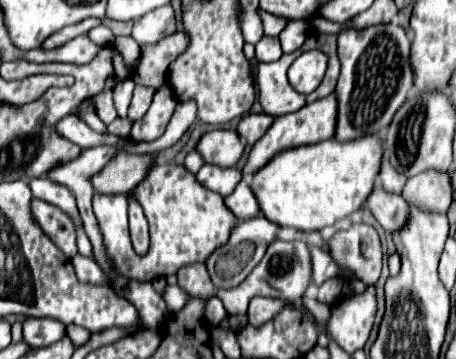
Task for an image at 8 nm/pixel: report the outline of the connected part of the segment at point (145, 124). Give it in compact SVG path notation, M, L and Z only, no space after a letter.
M160 87L154 95L154 101L152 101L148 113L140 121L132 123L130 137L134 141L154 141L154 139L158 139L164 133L172 113L174 113L176 103L178 103L176 95L172 95L168 91L168 87Z

